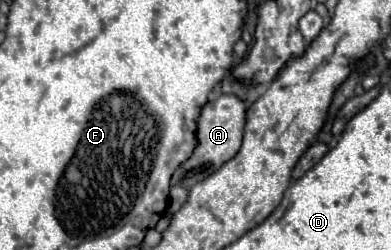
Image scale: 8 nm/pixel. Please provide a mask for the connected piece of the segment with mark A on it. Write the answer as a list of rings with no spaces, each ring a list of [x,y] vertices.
[[[219,95],[215,101],[207,101],[201,107],[199,119],[197,119],[197,147],[193,149],[193,155],[181,163],[171,177],[171,185],[181,185],[181,187],[193,187],[195,183],[199,183],[201,179],[209,177],[215,169],[219,169],[227,159],[231,159],[239,147],[241,147],[241,139],[243,139],[243,123],[245,123],[245,105],[241,99],[237,99],[235,95]]]

